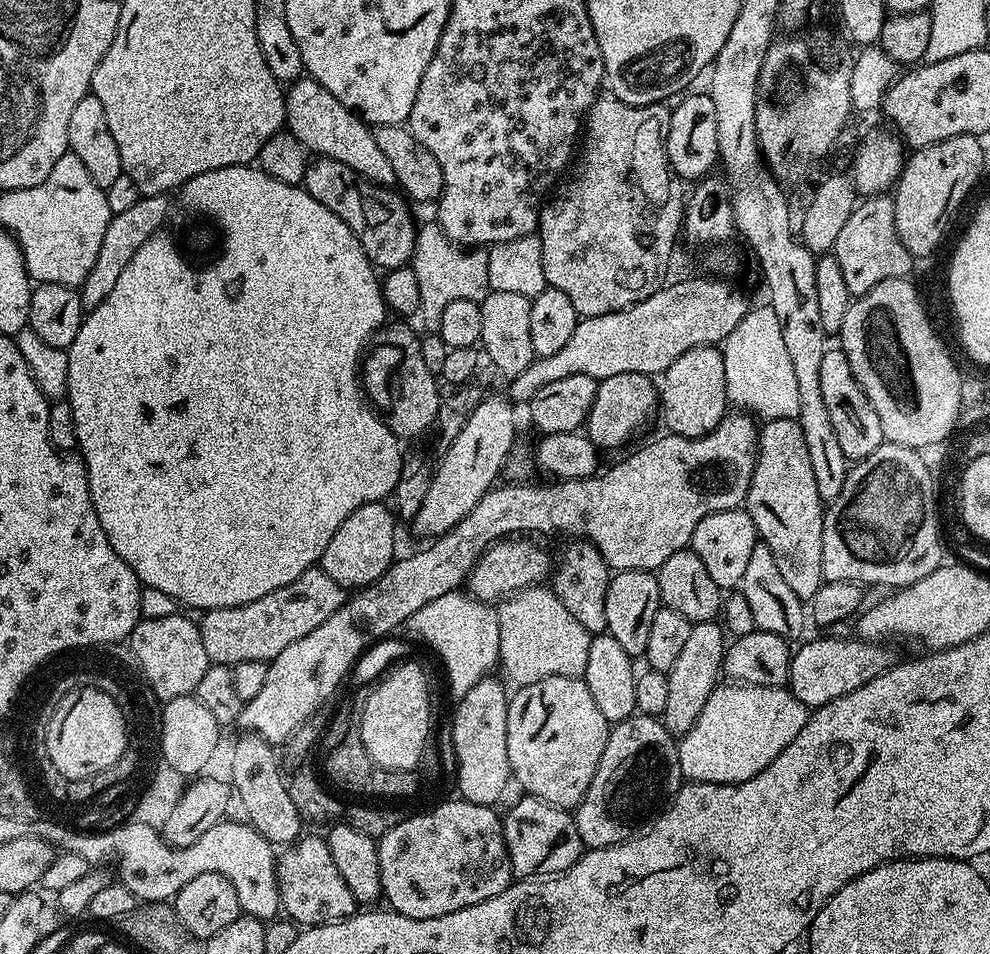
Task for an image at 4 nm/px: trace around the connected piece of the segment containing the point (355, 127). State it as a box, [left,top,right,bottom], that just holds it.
[284,78,396,186]

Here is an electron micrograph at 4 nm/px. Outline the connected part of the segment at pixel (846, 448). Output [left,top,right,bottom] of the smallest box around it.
[818,346,885,462]

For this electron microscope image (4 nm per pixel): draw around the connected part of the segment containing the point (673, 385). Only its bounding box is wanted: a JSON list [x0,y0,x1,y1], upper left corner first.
[659,344,729,440]

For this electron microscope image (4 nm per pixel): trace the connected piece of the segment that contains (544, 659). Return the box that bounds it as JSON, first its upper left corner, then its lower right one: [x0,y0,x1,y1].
[497,588,592,687]

